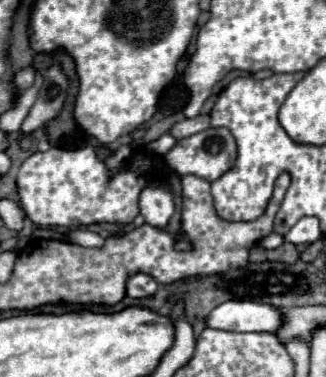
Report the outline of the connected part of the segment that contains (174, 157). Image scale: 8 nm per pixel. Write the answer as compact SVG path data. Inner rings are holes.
M210 127L206 131L200 131L196 135L190 135L186 139L180 139L178 145L174 149L170 149L170 153L164 155L164 161L182 175L196 175L202 177L206 181L216 181L218 177L222 177L226 171L230 171L234 167L236 161L236 141L232 137L232 133L224 127Z

